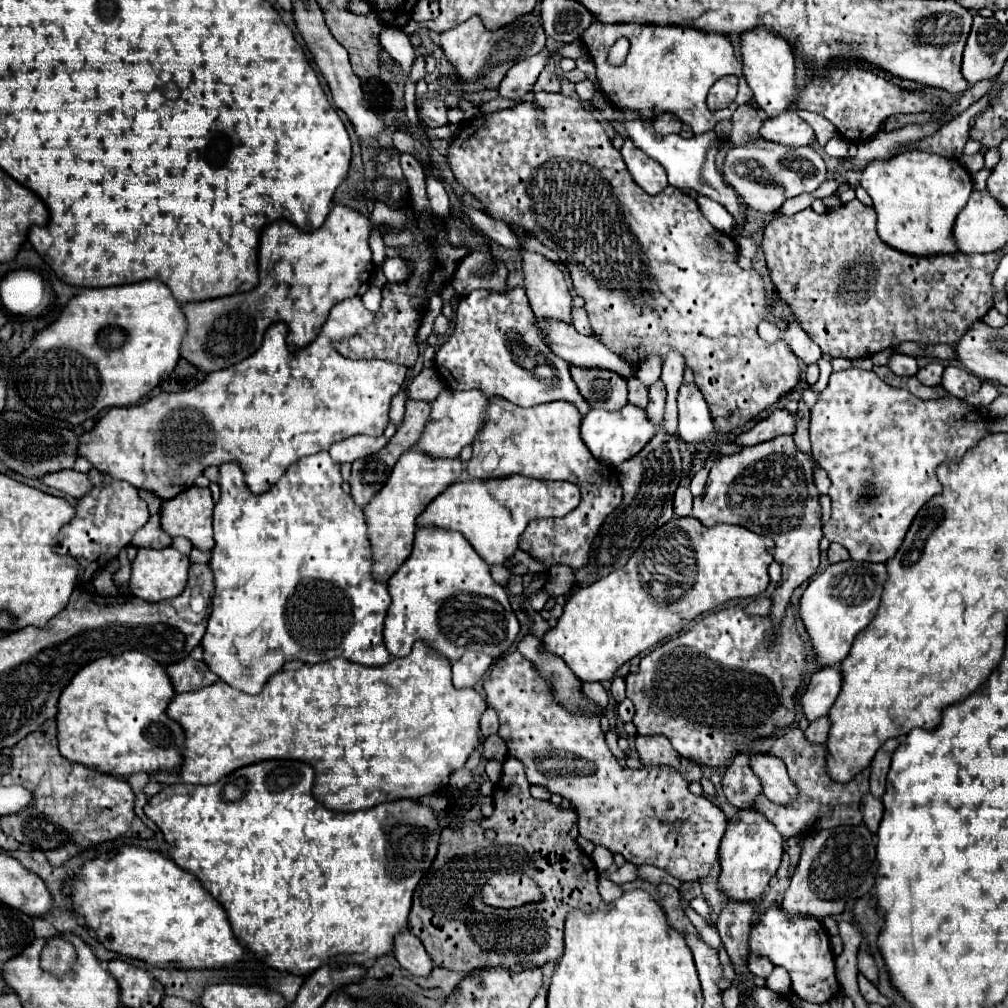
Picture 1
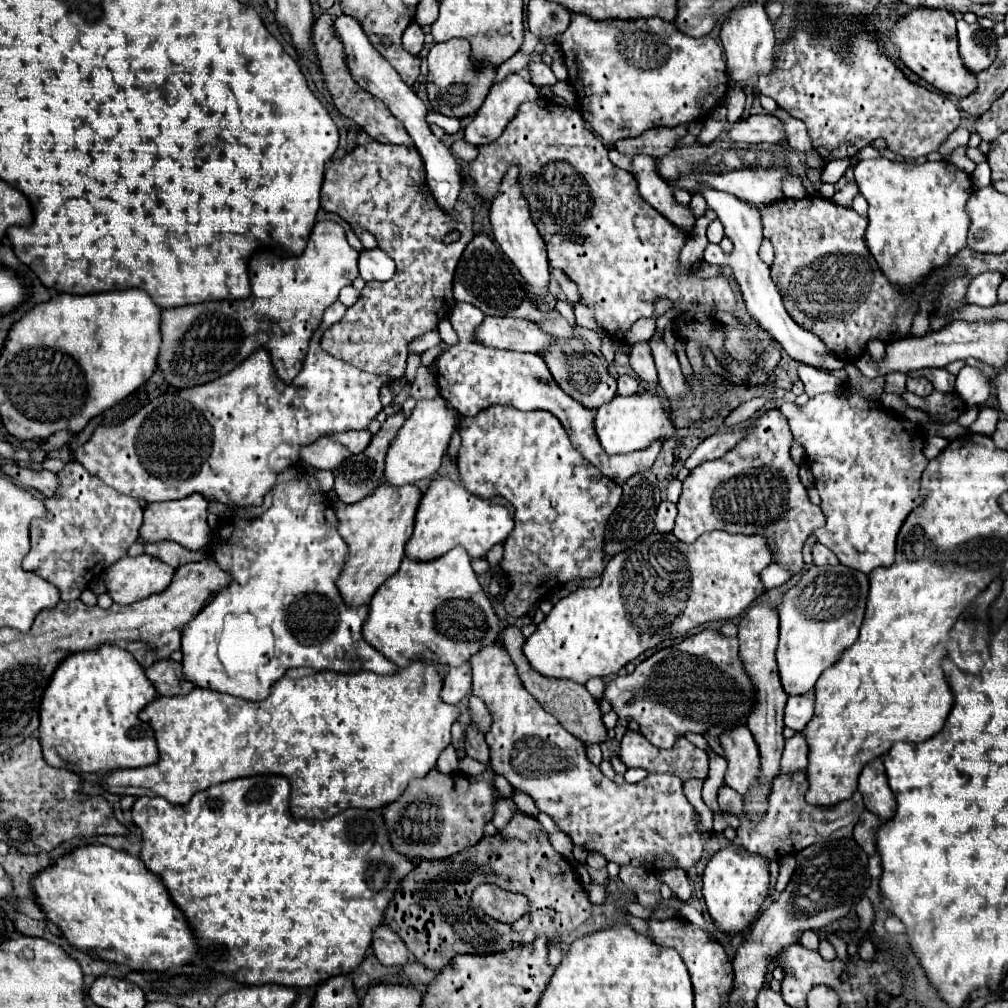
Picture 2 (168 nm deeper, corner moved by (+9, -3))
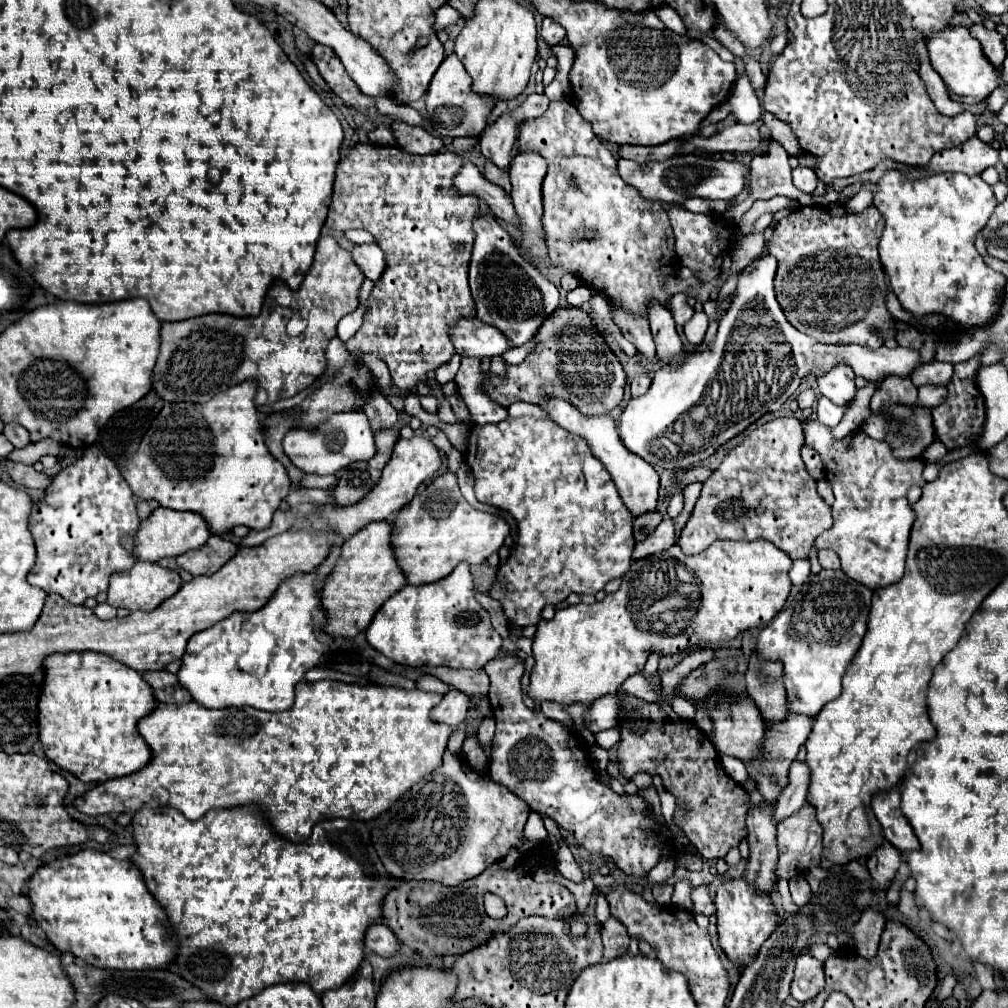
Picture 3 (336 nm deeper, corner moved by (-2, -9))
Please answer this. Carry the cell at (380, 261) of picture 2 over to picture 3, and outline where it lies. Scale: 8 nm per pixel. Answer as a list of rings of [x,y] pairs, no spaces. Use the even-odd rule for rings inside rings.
[[[357,244],[351,250],[353,262],[361,268],[363,276],[369,280],[379,280],[385,270],[385,256],[377,244]]]

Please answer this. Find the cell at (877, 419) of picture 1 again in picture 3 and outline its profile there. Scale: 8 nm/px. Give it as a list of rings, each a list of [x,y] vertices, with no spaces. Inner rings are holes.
[[[817,420],[805,422],[805,444],[815,448],[819,456],[825,462],[827,470],[827,480],[833,486],[835,492],[835,504],[833,504],[833,526],[825,530],[817,540],[817,548],[829,548],[835,550],[841,558],[841,570],[851,576],[855,582],[877,590],[889,584],[895,584],[903,576],[905,568],[905,556],[907,556],[907,542],[909,542],[909,530],[911,524],[915,522],[915,512],[907,502],[907,490],[913,484],[923,486],[925,480],[921,478],[921,472],[925,468],[923,460],[909,460],[909,462],[899,462],[893,460],[891,448],[881,442],[865,436],[863,432],[853,432],[845,436],[843,440],[835,442],[831,436],[831,428],[825,428]]]

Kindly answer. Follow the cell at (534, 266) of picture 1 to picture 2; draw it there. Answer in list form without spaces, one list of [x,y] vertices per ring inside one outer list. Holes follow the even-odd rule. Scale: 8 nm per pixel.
[[[516,166],[508,170],[508,174],[504,176],[504,182],[498,190],[498,196],[492,202],[490,208],[490,222],[492,222],[492,232],[496,242],[500,244],[502,252],[512,260],[512,264],[518,268],[520,276],[526,280],[528,290],[532,294],[532,300],[540,306],[544,302],[544,296],[548,294],[548,282],[550,282],[550,274],[548,274],[548,258],[546,258],[546,246],[544,240],[540,238],[532,218],[530,218],[530,210],[528,204],[524,202],[524,196],[520,194],[520,188],[516,186]]]

